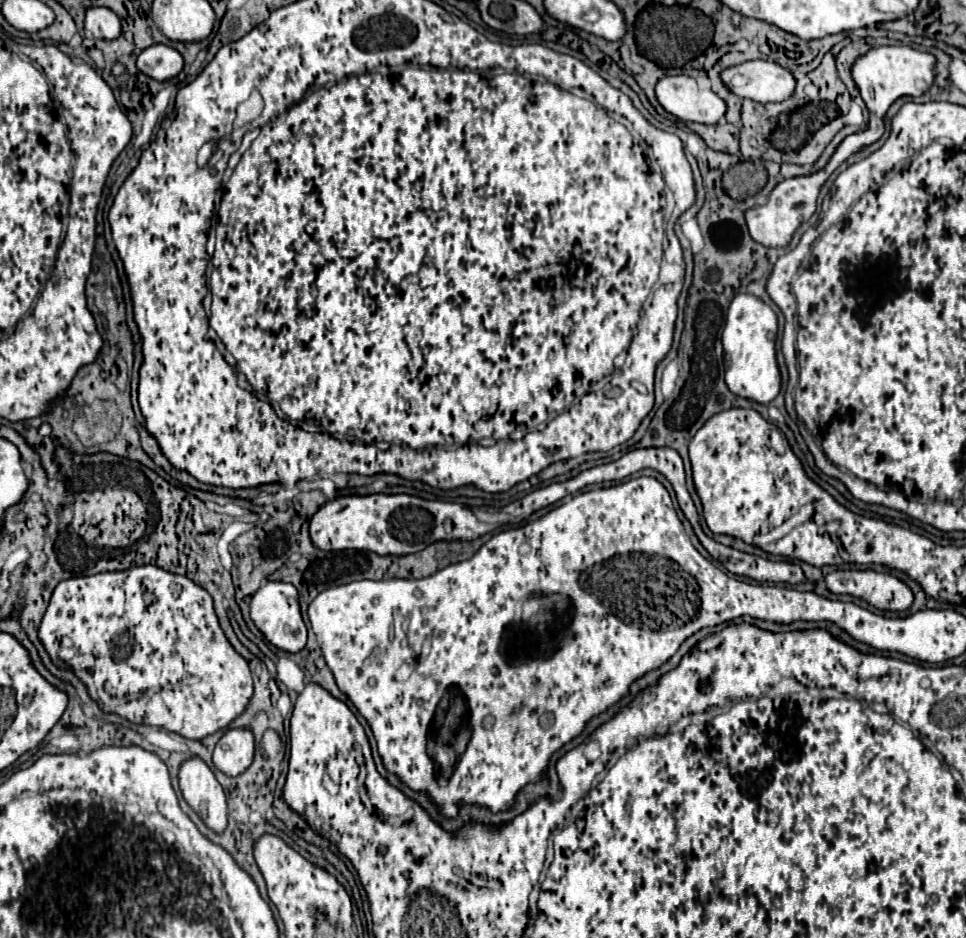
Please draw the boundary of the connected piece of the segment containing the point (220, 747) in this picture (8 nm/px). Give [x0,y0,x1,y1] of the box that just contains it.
[214,729,254,777]

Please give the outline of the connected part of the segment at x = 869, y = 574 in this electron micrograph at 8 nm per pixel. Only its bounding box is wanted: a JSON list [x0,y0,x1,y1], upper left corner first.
[828,569,912,611]

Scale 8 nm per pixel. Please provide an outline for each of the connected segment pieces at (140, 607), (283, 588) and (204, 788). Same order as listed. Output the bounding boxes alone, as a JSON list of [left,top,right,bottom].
[[38,565,252,739],[250,581,306,653],[180,757,226,833]]

